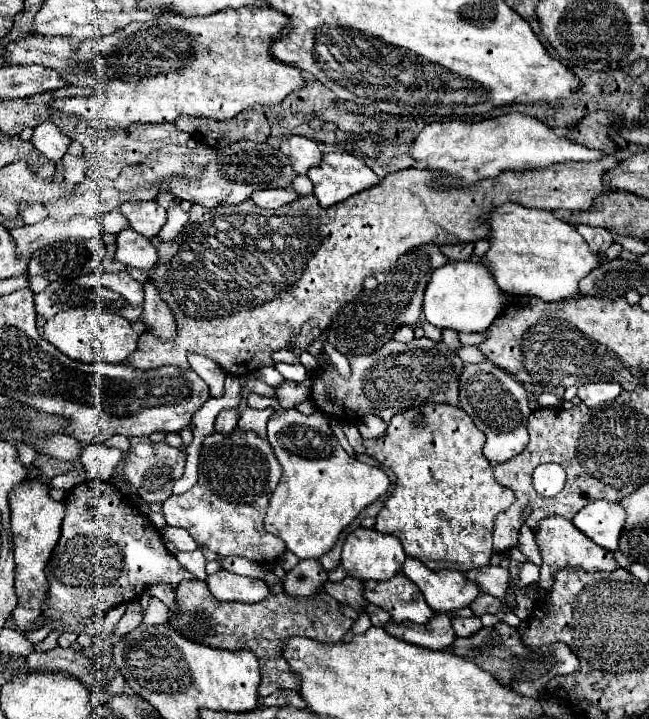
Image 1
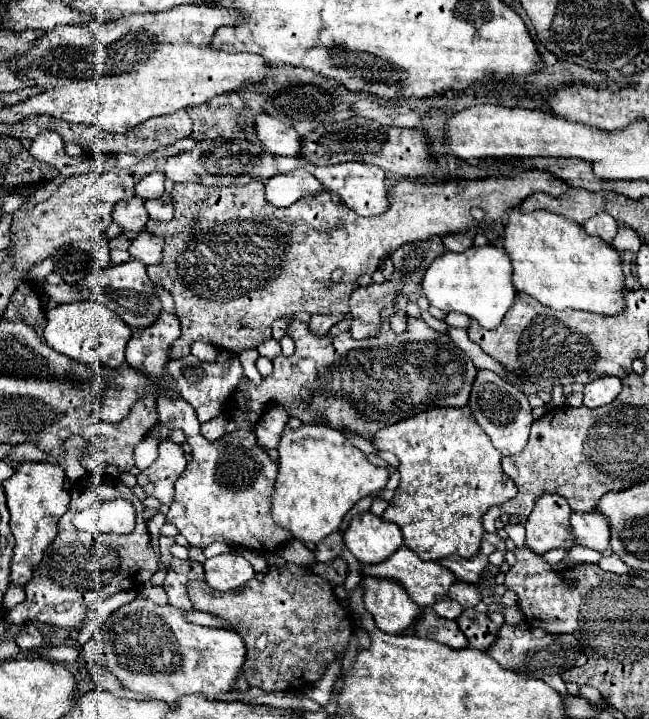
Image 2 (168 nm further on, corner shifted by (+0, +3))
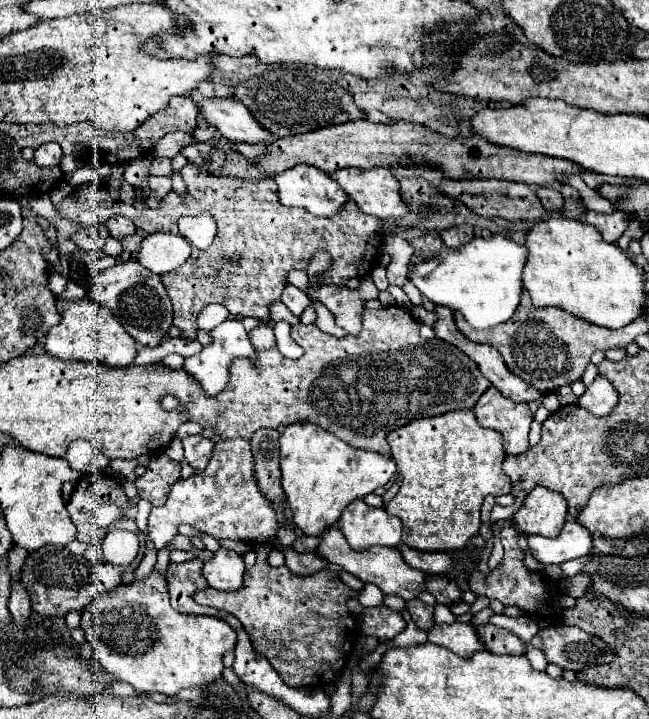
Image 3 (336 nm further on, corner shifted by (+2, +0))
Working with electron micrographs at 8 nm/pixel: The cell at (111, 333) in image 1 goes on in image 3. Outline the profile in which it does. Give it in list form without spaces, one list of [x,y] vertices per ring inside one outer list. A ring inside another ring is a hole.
[[[91,298],[83,300],[57,300],[57,312],[61,314],[61,322],[51,328],[47,334],[45,350],[61,360],[81,360],[81,362],[101,362],[107,366],[127,366],[133,364],[137,346],[135,340],[125,332],[125,328],[113,318],[111,310],[91,302]]]

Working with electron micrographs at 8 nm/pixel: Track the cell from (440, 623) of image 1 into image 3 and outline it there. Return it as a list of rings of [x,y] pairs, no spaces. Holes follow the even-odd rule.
[[[459,622],[433,626],[429,630],[429,642],[443,646],[461,658],[469,658],[471,654],[485,650],[483,642],[479,642],[479,634],[475,634],[475,628],[471,624]]]

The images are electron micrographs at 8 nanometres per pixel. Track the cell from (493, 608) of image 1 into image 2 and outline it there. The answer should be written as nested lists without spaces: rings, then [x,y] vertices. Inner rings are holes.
[[[453,583],[453,587],[449,589],[449,597],[455,599],[457,603],[461,603],[461,607],[477,607],[477,603],[481,603],[481,591],[475,585],[469,583]]]

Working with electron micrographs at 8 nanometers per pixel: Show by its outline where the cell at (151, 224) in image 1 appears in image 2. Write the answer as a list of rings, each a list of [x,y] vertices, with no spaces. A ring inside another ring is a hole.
[[[131,197],[131,199],[117,203],[113,211],[113,221],[123,231],[143,231],[149,221],[145,201],[141,197]]]

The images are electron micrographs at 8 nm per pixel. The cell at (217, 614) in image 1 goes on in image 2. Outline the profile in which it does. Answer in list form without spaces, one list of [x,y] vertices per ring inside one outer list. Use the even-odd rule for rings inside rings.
[[[299,565],[267,569],[263,581],[250,580],[242,588],[227,593],[213,591],[205,581],[187,583],[189,599],[197,611],[225,619],[245,639],[247,659],[242,672],[251,687],[267,693],[291,691],[311,685],[325,673],[337,653],[345,653],[353,619],[333,595],[333,585]]]

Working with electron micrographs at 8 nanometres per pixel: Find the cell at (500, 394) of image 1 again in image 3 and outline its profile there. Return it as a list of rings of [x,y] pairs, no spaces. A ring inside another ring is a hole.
[[[491,386],[475,406],[477,422],[483,428],[499,430],[503,434],[505,452],[511,456],[523,454],[529,448],[529,426],[533,412],[527,404],[517,404],[505,398],[495,386]]]

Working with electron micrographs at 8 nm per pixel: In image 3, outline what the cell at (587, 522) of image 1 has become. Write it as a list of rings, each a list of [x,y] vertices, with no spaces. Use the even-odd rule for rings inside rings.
[[[565,522],[563,530],[555,538],[543,538],[539,534],[525,534],[531,556],[541,564],[563,564],[573,558],[581,558],[593,552],[591,534],[577,522]]]

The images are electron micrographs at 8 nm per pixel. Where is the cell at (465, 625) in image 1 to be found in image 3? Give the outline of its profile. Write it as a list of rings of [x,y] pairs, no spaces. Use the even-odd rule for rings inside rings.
[[[483,624],[483,626],[477,626],[477,632],[483,644],[487,646],[487,650],[493,654],[525,654],[527,652],[525,642],[517,634],[505,628]]]

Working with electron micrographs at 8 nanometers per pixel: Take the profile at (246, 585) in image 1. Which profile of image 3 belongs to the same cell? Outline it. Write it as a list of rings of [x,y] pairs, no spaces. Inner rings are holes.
[[[219,548],[213,552],[209,562],[203,562],[203,576],[215,590],[239,590],[243,584],[243,574],[243,558],[233,550]]]

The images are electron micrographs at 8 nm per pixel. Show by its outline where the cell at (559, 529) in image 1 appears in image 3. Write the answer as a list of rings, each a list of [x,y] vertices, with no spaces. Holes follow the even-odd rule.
[[[537,486],[525,496],[521,508],[513,514],[513,524],[523,534],[543,534],[555,538],[565,524],[565,516],[565,498],[543,486]]]

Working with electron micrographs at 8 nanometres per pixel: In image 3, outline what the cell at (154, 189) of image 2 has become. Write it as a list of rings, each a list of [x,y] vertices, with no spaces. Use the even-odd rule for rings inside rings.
[[[121,182],[121,186],[119,186],[119,200],[121,202],[125,202],[125,204],[135,204],[135,190],[133,190],[133,186],[129,184],[129,182]]]

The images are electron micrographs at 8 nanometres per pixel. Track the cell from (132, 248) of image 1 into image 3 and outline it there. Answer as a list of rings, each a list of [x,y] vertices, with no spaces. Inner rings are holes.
[[[149,234],[141,242],[141,250],[137,260],[141,266],[151,270],[153,274],[165,274],[179,268],[191,254],[191,244],[179,234]]]

